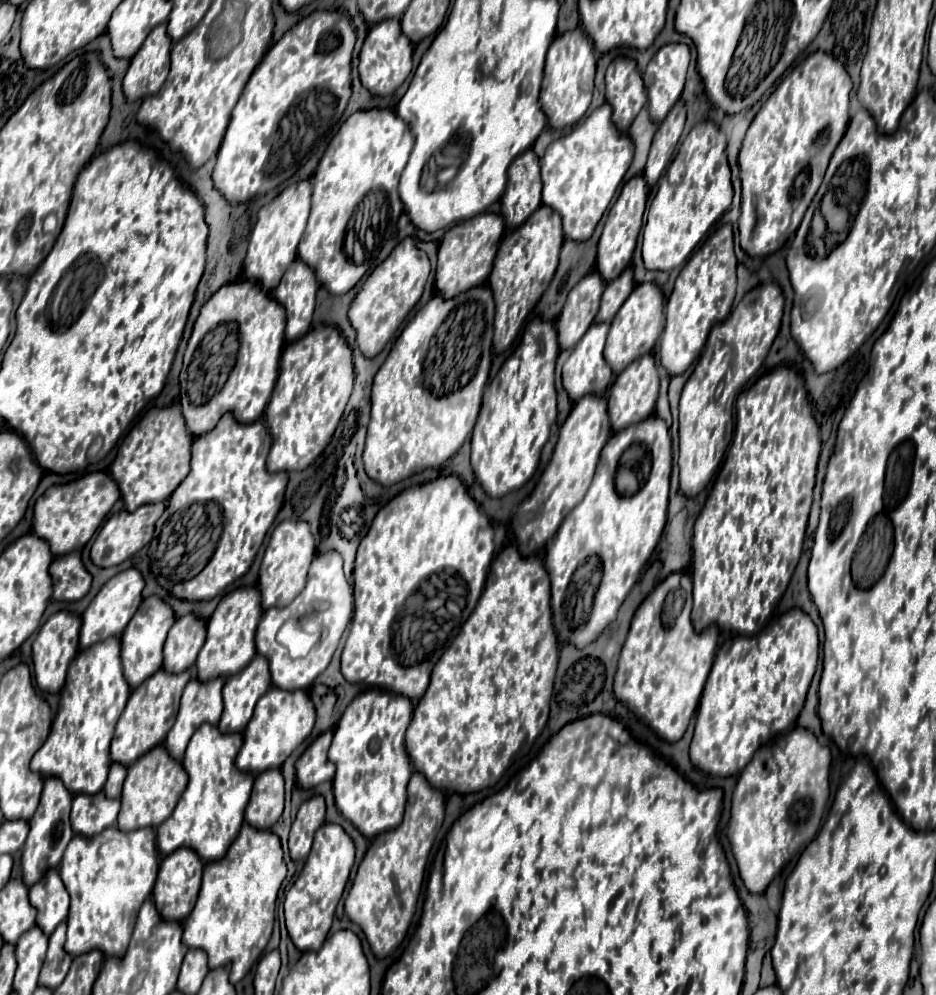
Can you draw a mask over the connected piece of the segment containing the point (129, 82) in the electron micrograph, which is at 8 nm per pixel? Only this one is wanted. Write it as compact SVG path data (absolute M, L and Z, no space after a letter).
M166 25L156 27L130 61L130 69L124 77L126 101L134 103L160 91L170 71L170 49L172 41L166 33Z

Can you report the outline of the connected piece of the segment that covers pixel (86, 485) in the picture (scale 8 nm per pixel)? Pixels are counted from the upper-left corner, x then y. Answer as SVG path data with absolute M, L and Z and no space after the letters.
M88 473L66 485L50 487L34 505L34 533L50 545L56 557L82 549L120 499L118 485L106 473Z

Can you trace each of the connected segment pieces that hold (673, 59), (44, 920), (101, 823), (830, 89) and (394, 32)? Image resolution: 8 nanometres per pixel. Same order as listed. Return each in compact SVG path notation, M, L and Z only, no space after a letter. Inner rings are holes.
M666 45L644 71L644 87L648 95L648 113L654 123L662 123L664 115L680 99L686 85L690 65L690 49L686 45Z
M50 869L40 883L30 887L30 903L38 909L36 925L44 935L50 937L52 931L66 921L70 897L56 869Z
M76 795L72 801L72 829L76 835L94 837L116 823L120 811L118 799L100 795Z
M816 51L782 79L754 117L738 157L742 189L740 247L750 257L776 253L800 227L804 211L814 199L830 157L848 127L850 91L852 79L844 65L832 55ZM826 129L828 137L816 143Z
M386 19L378 25L374 25L364 41L362 53L360 53L360 81L372 95L392 95L410 75L412 71L412 43L410 39L400 31L398 19Z

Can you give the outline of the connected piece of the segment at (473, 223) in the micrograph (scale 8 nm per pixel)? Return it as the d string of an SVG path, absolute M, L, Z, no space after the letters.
M480 213L468 221L454 225L442 237L438 249L436 289L444 299L452 299L460 295L460 291L468 291L468 287L486 285L502 235L504 235L504 219L494 213Z

